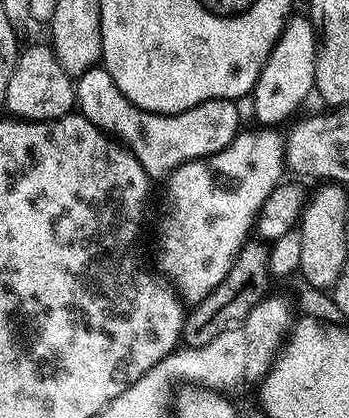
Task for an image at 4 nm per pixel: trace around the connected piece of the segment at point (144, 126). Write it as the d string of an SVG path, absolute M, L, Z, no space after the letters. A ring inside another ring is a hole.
M102 66L91 68L76 79L75 96L80 115L130 149L151 178L166 177L185 161L220 152L241 128L234 100L213 99L177 115L158 115L141 110L125 98Z

